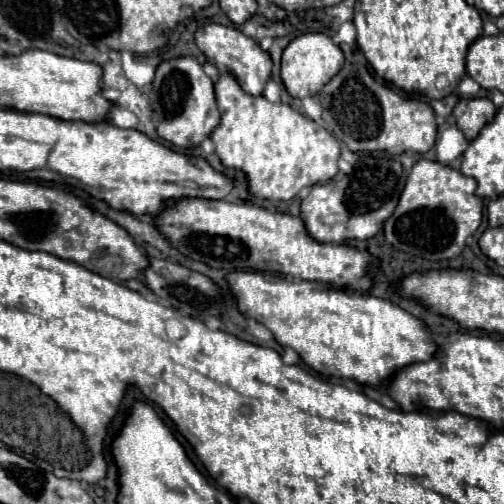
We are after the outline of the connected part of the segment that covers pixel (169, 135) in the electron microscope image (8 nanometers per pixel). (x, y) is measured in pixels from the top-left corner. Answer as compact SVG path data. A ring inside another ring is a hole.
M194 56L170 58L160 62L152 86L158 92L158 102L160 102L158 112L154 114L154 122L158 134L168 142L180 148L194 148L218 126L220 112L216 106L214 84Z

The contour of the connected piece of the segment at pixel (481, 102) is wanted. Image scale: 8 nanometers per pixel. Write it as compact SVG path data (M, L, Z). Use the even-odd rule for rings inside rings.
M462 98L454 108L456 126L464 132L468 140L476 138L476 134L490 122L496 114L496 106L488 98Z

